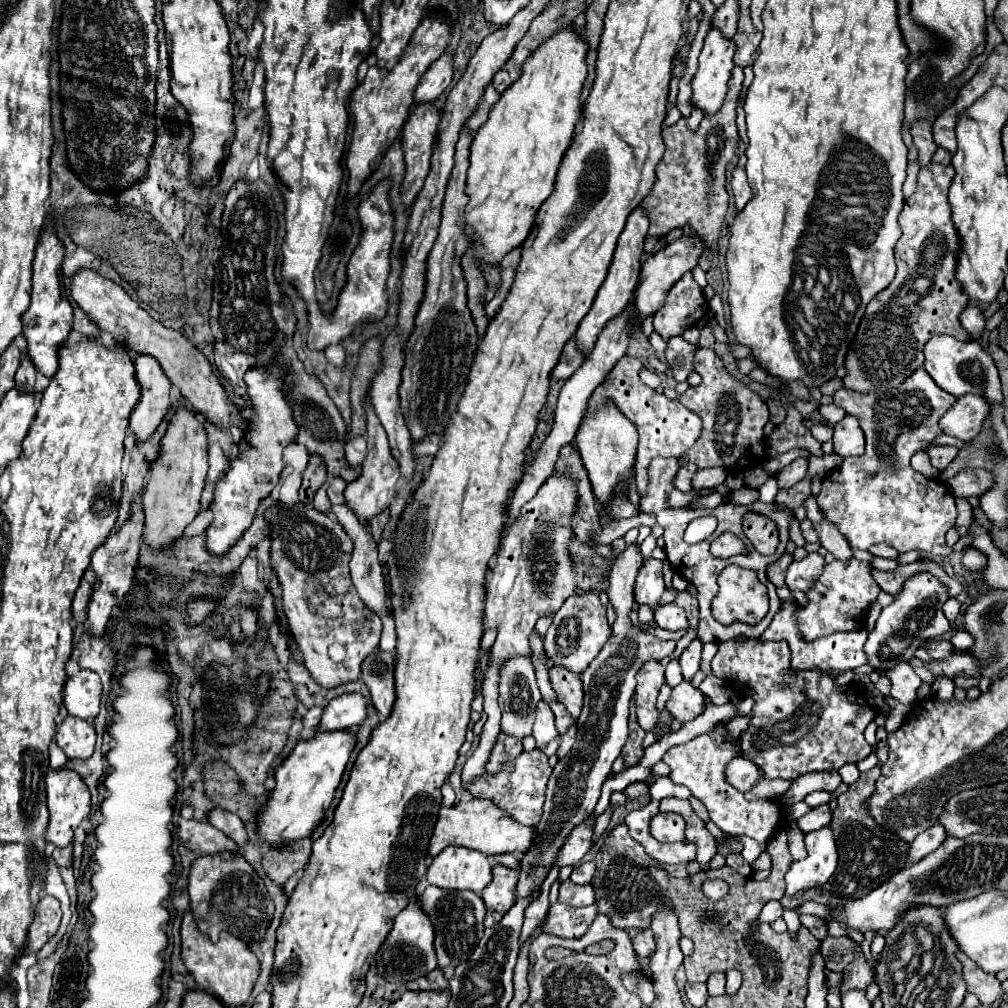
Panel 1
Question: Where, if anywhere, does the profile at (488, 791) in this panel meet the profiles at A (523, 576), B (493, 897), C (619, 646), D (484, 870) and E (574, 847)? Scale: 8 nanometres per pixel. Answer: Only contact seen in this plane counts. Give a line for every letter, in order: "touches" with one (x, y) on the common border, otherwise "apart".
A: touches (475, 776)
B: apart
C: touches (544, 796)
D: apart
E: apart

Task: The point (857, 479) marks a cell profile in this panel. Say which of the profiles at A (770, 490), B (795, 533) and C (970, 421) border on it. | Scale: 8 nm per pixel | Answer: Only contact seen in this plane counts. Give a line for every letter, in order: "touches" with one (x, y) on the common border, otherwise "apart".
A: apart
B: apart
C: touches (942, 415)

